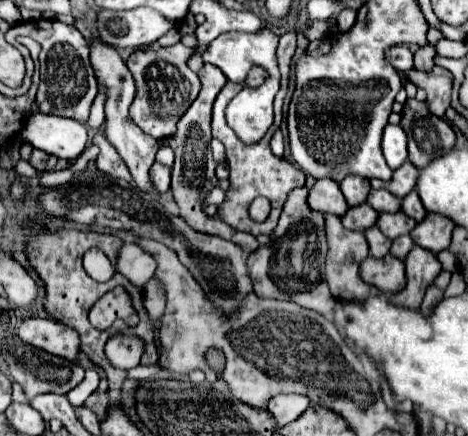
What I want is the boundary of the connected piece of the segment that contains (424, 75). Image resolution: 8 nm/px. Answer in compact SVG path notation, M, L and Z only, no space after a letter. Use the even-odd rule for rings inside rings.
M434 66L430 72L410 70L406 78L416 86L424 88L428 94L428 108L434 116L444 118L444 112L450 108L450 92L452 92L452 74L440 66Z

